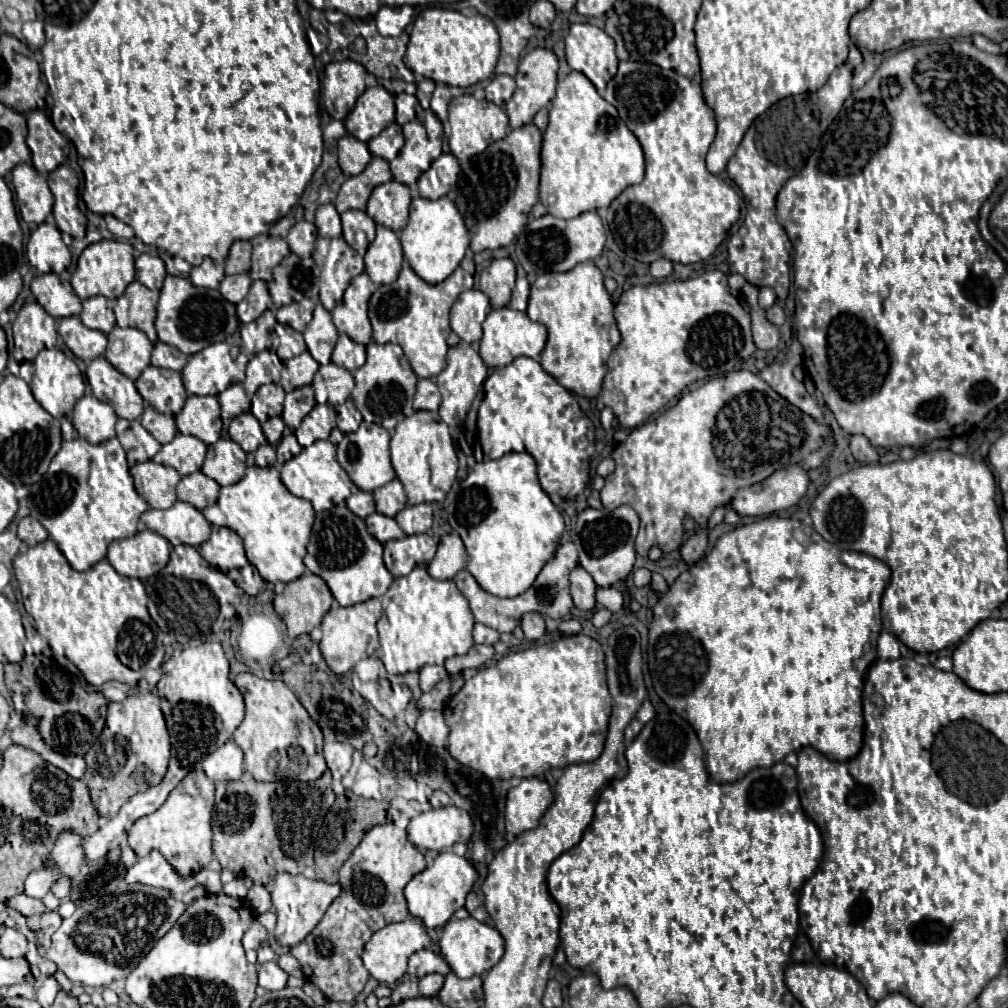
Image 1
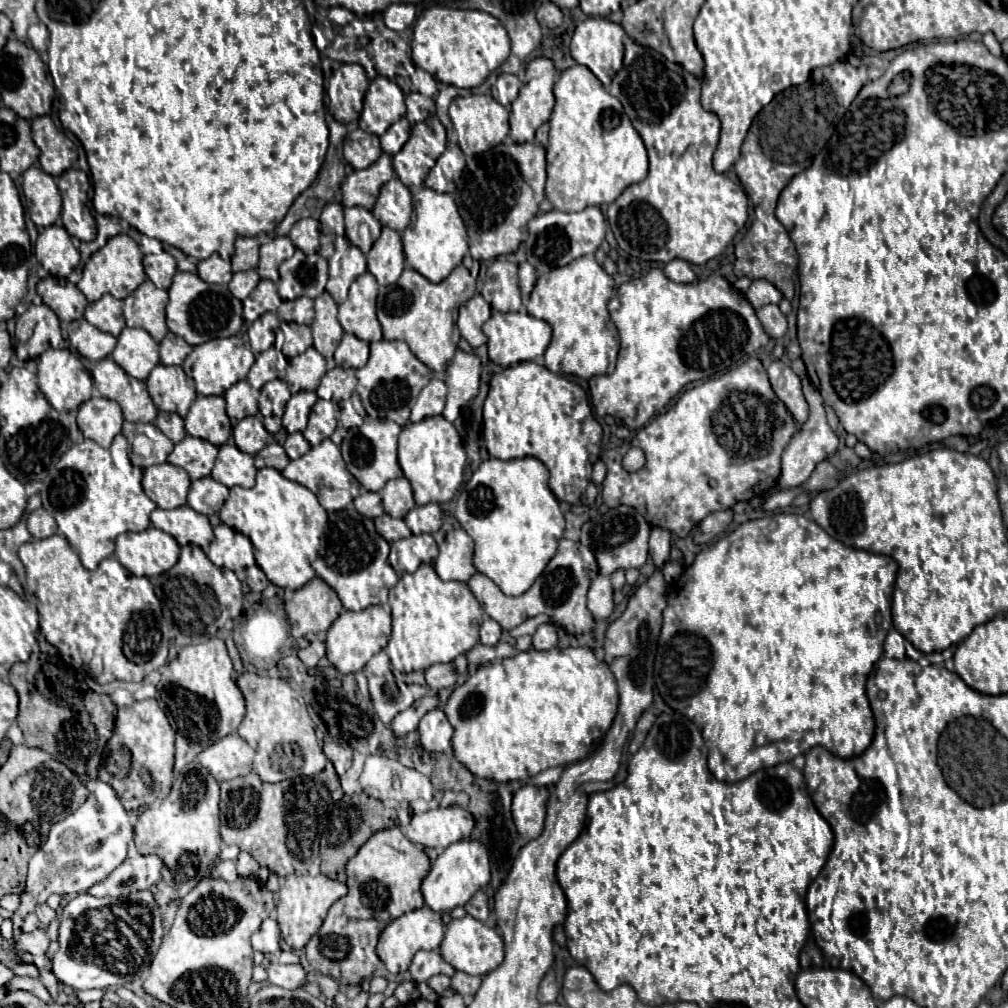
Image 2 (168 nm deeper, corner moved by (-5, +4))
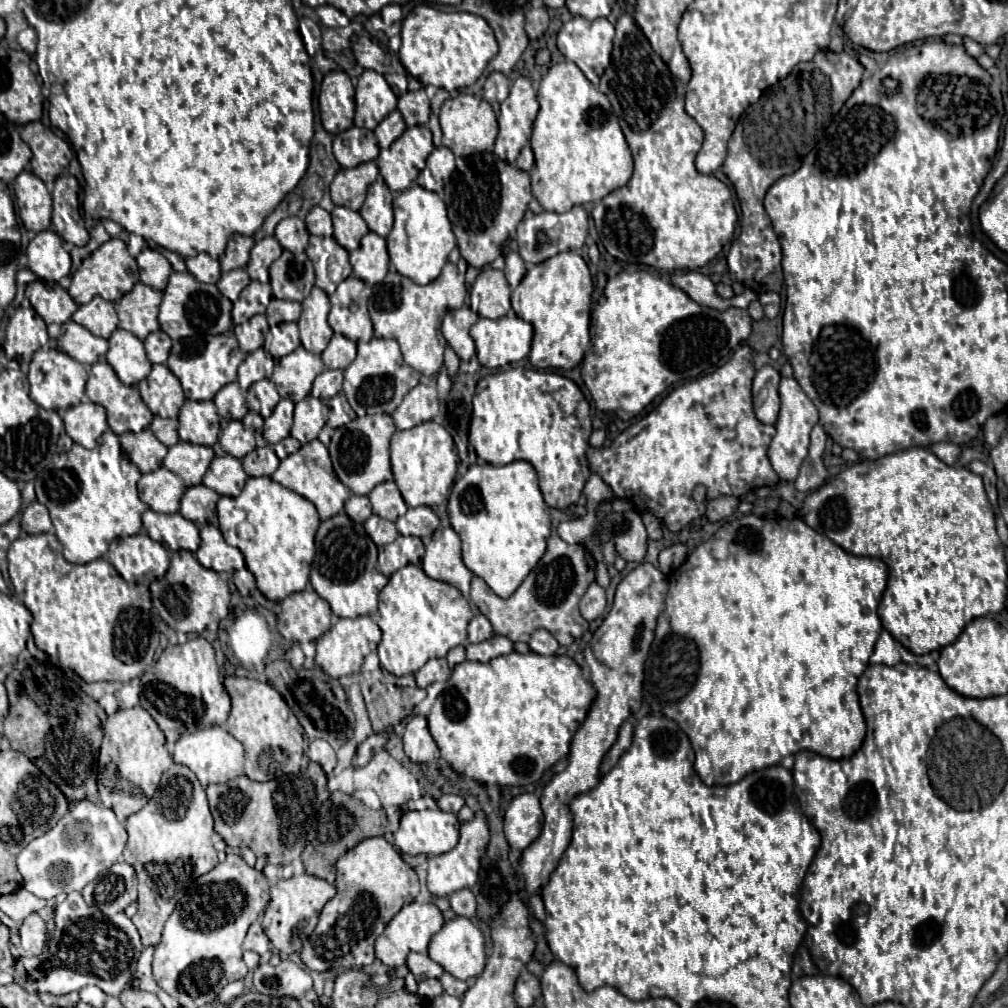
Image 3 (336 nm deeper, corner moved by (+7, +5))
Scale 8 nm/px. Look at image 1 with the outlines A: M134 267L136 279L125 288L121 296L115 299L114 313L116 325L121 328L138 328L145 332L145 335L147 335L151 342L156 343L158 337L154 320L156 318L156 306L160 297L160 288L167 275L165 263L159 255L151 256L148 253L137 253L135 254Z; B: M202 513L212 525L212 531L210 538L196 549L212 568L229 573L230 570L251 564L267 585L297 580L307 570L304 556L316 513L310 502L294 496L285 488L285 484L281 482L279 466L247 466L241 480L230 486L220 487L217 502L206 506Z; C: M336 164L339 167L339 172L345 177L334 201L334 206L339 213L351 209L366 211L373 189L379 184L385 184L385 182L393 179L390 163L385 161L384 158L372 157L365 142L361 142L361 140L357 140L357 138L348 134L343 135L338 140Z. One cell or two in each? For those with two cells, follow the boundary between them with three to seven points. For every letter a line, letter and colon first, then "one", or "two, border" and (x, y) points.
A: two, border (136, 279), (151, 289), (159, 290)
B: two, border (212, 525), (221, 525), (232, 529), (240, 538), (245, 557), (250, 563)
C: two, border (372, 157), (358, 174), (345, 178)

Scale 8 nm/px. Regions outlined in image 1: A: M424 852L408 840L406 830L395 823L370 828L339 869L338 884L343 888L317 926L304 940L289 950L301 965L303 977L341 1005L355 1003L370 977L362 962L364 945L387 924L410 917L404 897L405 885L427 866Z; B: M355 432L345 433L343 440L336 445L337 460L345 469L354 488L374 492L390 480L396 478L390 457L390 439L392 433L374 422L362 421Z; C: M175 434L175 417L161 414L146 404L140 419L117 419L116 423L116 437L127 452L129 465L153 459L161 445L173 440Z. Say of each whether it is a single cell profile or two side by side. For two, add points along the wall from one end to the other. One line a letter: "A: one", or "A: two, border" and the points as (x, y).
A: one
B: one
C: two, border (140, 419), (140, 423), (161, 444)

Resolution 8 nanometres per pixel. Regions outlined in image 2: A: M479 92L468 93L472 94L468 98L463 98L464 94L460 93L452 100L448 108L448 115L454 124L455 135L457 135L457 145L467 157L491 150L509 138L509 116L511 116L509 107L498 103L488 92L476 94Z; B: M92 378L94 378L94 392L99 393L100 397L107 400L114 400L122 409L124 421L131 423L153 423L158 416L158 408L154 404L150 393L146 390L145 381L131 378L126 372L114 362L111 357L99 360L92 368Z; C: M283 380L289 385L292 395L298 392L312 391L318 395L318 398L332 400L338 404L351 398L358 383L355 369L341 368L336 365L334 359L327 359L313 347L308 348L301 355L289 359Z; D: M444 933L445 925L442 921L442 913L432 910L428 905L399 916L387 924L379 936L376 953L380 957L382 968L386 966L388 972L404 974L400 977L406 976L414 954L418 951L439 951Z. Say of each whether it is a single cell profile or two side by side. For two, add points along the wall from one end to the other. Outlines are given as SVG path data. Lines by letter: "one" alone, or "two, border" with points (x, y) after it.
A: one
B: one
C: two, border (336, 365), (320, 379), (315, 391)
D: one

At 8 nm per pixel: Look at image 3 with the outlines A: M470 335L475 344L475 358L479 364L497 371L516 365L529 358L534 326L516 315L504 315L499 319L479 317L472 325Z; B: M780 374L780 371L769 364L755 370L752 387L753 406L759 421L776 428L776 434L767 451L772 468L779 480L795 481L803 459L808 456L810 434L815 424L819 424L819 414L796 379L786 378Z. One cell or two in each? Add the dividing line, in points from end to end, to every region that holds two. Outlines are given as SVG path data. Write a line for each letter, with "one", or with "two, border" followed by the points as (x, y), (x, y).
A: one
B: two, border (783, 377), (779, 381), (777, 388), (780, 407), (775, 425)

